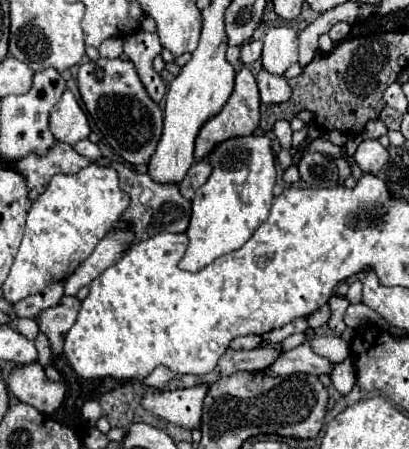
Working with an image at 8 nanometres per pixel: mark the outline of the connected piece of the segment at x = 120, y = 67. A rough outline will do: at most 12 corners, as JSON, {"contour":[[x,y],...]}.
{"contour":[[133,63],[79,67],[81,99],[107,143],[147,163],[163,111]]}

